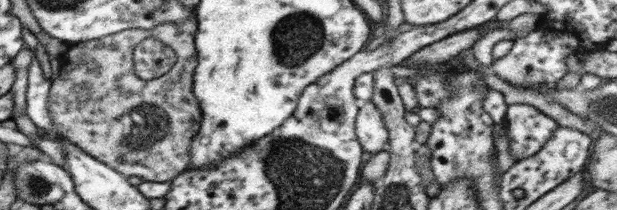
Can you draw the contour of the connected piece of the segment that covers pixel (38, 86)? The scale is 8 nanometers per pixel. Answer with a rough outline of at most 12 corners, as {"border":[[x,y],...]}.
{"border":[[34,58],[28,67],[25,111],[45,131],[56,129],[47,111],[52,82]]}

